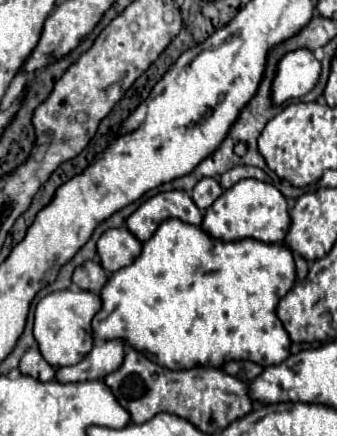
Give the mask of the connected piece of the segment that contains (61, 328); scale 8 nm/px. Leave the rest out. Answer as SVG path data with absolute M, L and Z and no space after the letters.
M74 284L65 290L51 292L39 300L35 308L33 334L41 348L41 354L45 356L45 360L49 360L49 364L53 364L55 368L73 366L91 352L93 348L91 320L101 310L101 306L103 302L99 294L81 290Z

